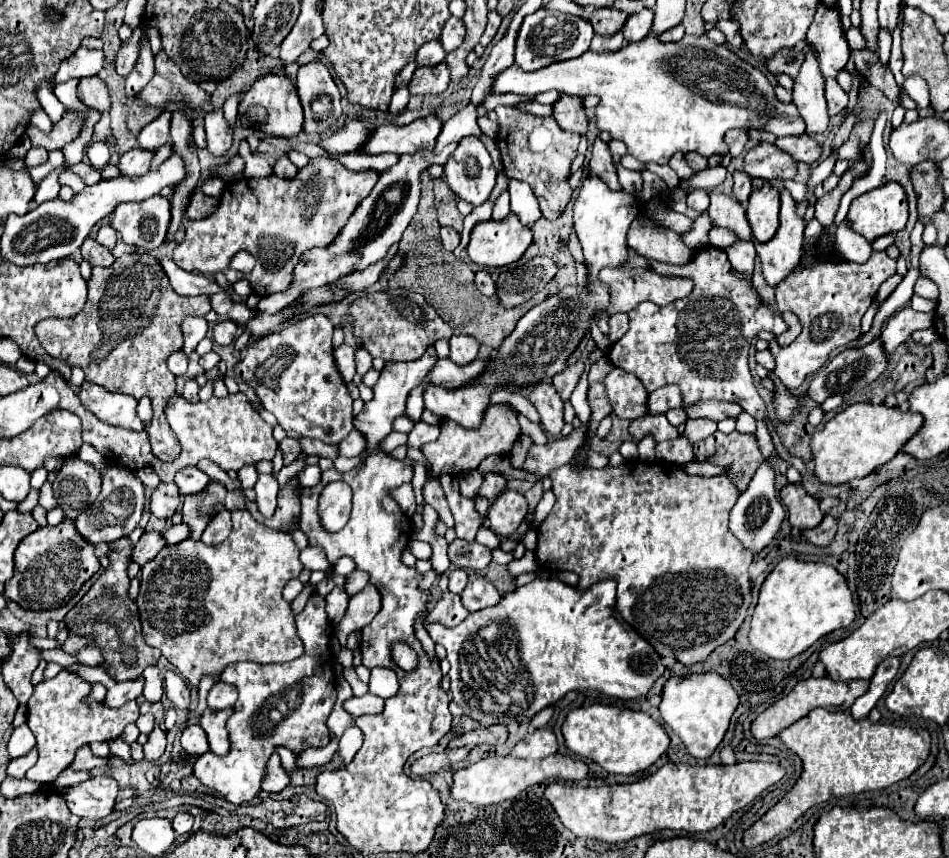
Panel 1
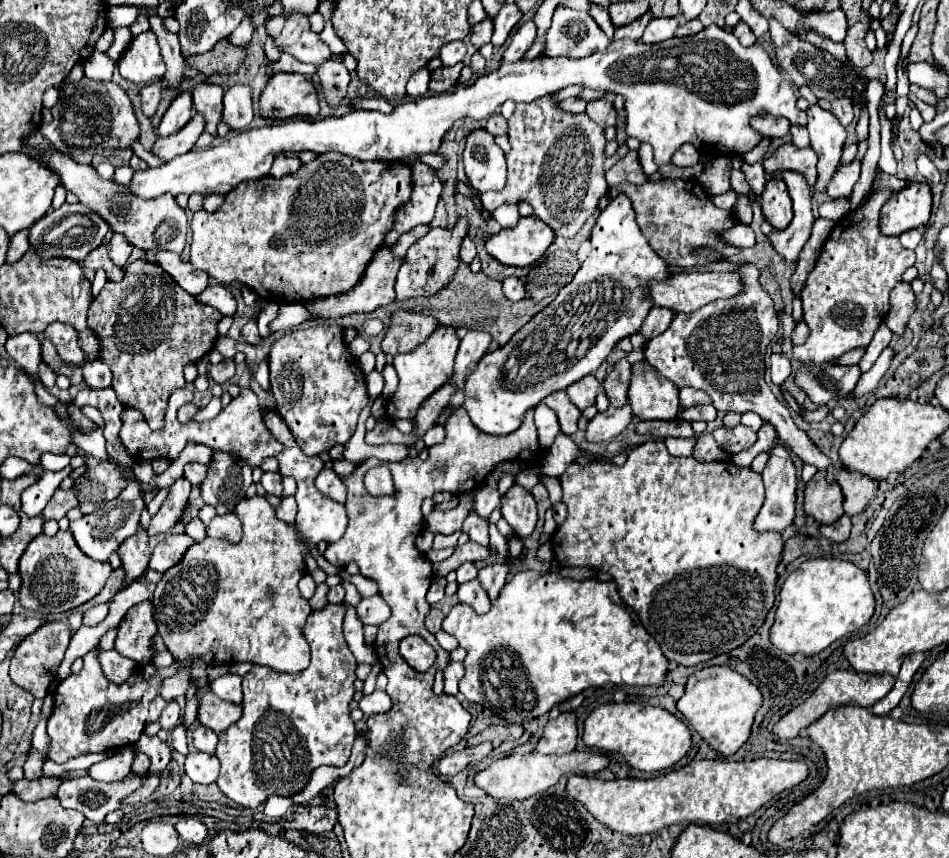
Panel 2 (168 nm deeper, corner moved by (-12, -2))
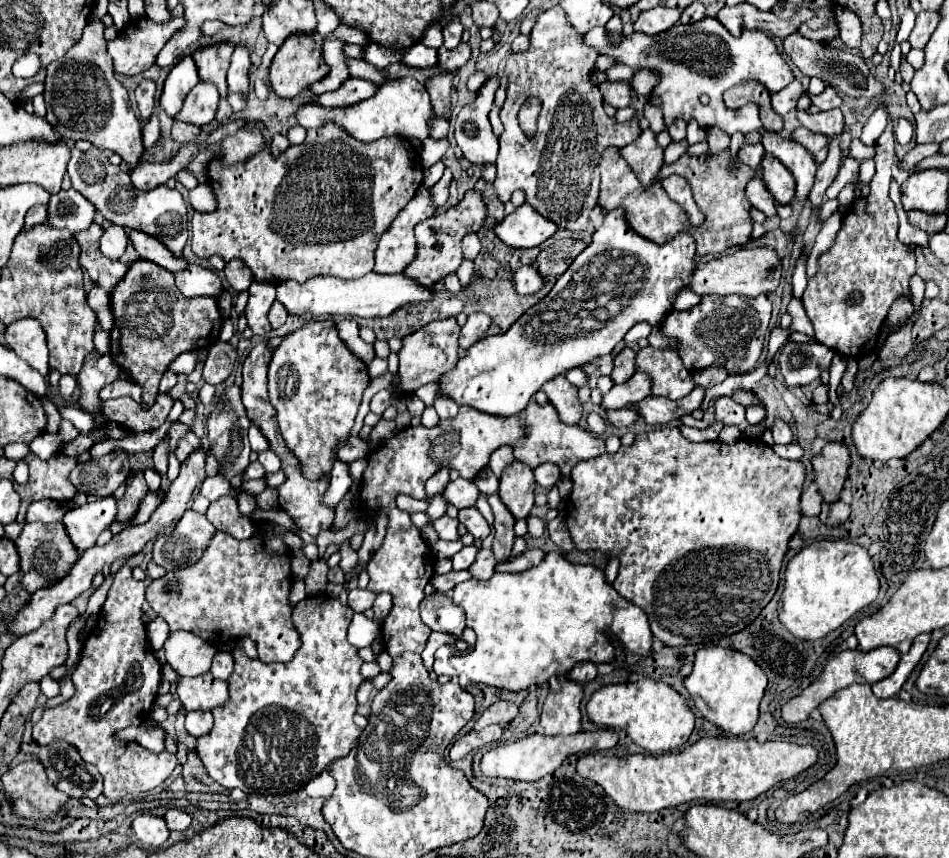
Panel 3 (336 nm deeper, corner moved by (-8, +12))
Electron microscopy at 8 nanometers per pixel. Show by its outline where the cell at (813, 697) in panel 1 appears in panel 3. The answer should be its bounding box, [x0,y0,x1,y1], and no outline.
[783,647,901,723]

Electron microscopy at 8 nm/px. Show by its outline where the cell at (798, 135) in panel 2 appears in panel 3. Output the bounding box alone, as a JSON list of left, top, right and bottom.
[799,109,845,135]

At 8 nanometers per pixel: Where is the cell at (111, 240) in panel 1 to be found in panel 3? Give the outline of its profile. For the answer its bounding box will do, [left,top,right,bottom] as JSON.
[101,225,129,259]

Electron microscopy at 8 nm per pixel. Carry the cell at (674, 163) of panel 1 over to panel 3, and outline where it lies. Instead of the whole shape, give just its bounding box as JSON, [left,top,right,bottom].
[667,119,687,141]

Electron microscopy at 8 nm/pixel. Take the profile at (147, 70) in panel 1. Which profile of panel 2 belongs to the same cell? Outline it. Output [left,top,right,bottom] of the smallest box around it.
[141,81,163,117]

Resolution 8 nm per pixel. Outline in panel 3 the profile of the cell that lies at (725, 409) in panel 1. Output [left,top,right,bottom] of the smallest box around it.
[635,387,703,425]

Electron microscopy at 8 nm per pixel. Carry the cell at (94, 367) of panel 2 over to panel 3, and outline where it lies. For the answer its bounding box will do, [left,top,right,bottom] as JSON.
[95,321,111,355]

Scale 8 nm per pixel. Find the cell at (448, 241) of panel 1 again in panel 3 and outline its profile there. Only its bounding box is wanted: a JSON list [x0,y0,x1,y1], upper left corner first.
[463,233,481,259]

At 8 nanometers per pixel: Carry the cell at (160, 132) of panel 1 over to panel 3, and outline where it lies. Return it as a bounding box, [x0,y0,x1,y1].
[159,57,199,117]

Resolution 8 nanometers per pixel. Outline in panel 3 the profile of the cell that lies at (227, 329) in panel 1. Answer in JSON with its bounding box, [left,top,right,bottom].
[245,281,275,337]

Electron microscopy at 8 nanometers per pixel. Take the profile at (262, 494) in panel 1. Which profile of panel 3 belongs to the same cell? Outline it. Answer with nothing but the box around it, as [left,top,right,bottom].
[259,449,281,473]

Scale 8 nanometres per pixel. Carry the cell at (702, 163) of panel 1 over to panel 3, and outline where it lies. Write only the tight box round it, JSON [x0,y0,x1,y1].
[747,177,777,217]

